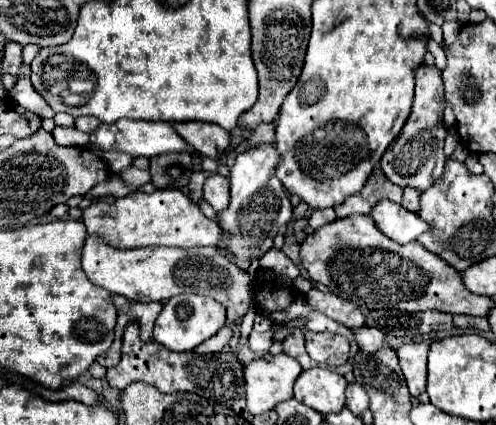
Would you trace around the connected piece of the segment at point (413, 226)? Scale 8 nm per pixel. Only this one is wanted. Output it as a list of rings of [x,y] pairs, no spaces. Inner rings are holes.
[[[389,200],[379,202],[371,210],[369,216],[375,220],[377,228],[385,236],[389,236],[391,240],[395,240],[399,244],[407,244],[407,242],[417,240],[429,228],[429,224],[423,222],[415,212],[409,212],[401,204],[395,204]]]

